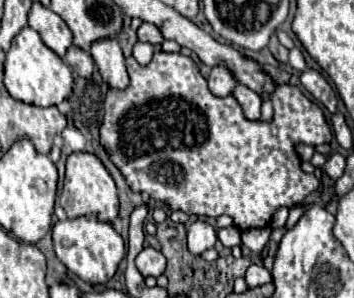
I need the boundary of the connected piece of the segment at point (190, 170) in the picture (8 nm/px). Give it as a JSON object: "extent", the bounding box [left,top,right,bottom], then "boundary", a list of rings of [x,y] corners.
{"extent":[99,52,333,230],"boundary":[[[155,52],[147,66],[141,66],[133,56],[127,58],[129,86],[123,90],[109,88],[105,98],[105,114],[99,126],[101,146],[109,160],[121,170],[127,186],[133,192],[147,194],[151,200],[165,204],[171,210],[183,210],[185,214],[217,218],[227,214],[239,230],[267,228],[271,216],[279,206],[295,206],[303,198],[319,188],[319,180],[313,174],[301,170],[301,160],[295,152],[295,144],[327,144],[333,134],[321,112],[297,86],[279,84],[271,100],[275,106],[275,118],[271,122],[247,120],[241,106],[233,96],[217,98],[209,92],[207,80],[201,76],[197,64],[183,54]]]}

